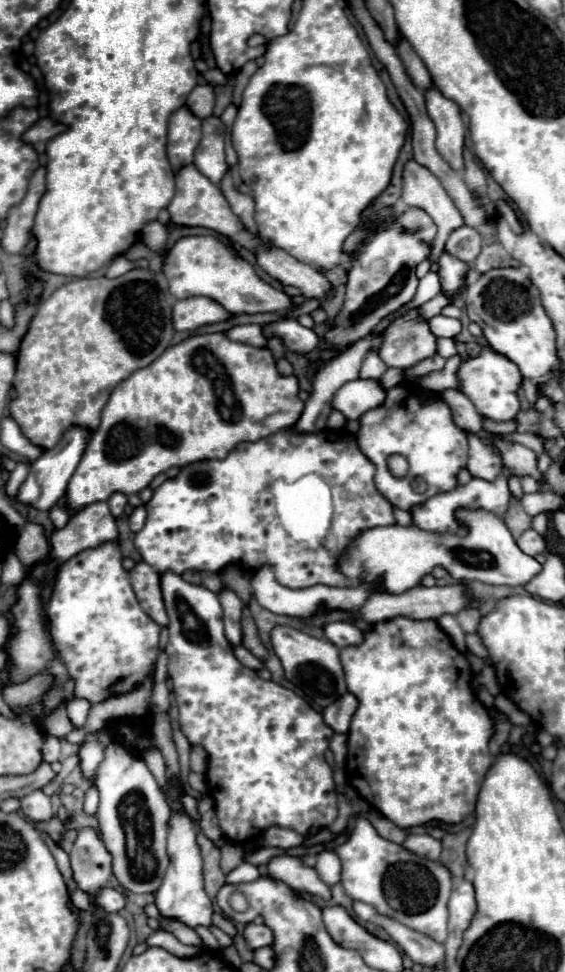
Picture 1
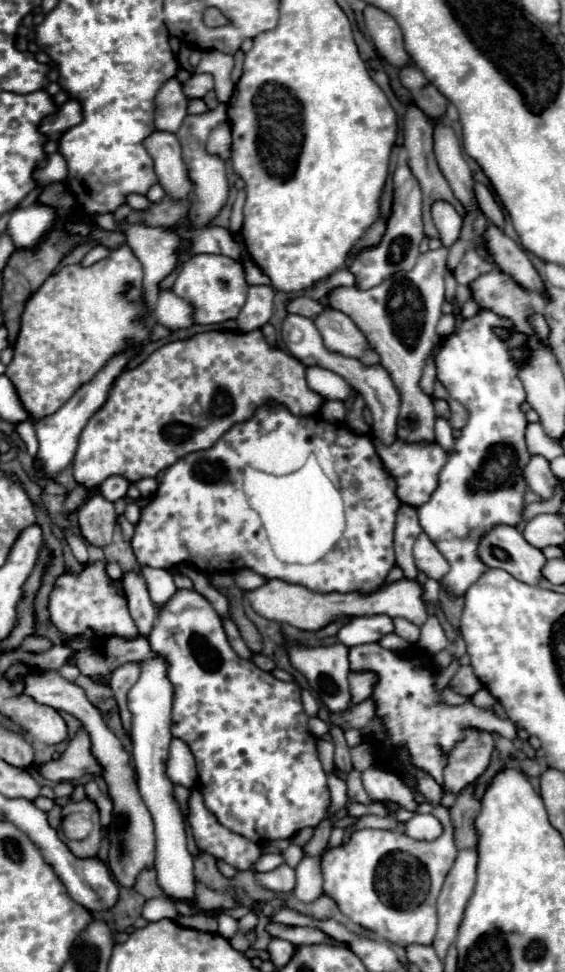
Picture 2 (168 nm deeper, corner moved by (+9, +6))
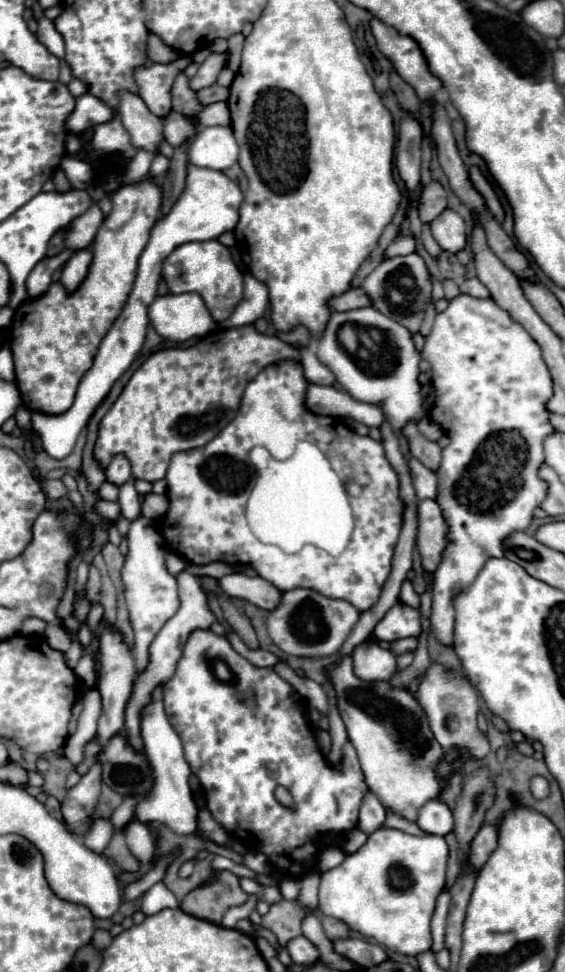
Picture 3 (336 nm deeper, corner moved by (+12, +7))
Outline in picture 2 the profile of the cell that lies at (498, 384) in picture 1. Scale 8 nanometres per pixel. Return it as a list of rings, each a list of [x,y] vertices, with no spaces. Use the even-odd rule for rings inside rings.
[[[480,309],[472,319],[464,319],[452,335],[442,339],[436,357],[438,381],[452,399],[468,409],[470,419],[456,439],[454,449],[448,453],[448,463],[440,473],[436,491],[416,511],[422,531],[450,563],[450,571],[440,579],[440,585],[454,595],[466,593],[466,589],[486,571],[484,563],[476,559],[480,535],[494,525],[520,523],[524,509],[526,483],[522,469],[524,463],[528,463],[530,453],[524,441],[528,421],[520,411],[526,393],[516,371],[516,359],[526,357],[526,351],[522,349],[524,335],[512,335],[510,339],[500,341],[494,335],[494,327],[510,327],[510,323],[508,319]]]

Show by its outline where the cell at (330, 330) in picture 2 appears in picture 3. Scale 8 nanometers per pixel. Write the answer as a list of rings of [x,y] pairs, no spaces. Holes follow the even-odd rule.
[[[361,308],[361,310],[349,310],[349,312],[333,312],[331,320],[327,324],[327,330],[317,340],[317,358],[335,374],[337,382],[349,392],[355,400],[367,402],[373,406],[379,406],[389,428],[395,432],[401,444],[401,452],[405,460],[409,462],[413,456],[409,452],[409,442],[403,436],[403,428],[409,422],[419,422],[427,414],[423,410],[423,396],[421,396],[421,382],[419,382],[419,362],[421,354],[413,344],[413,334],[399,324],[397,320],[381,314],[375,308]],[[343,324],[353,324],[357,328],[377,328],[377,334],[381,336],[381,362],[367,362],[359,356],[351,356],[339,342],[337,332]]]

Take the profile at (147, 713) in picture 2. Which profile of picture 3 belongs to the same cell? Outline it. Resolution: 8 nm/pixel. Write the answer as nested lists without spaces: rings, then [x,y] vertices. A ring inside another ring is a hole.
[[[179,572],[177,574],[177,586],[179,586],[179,610],[163,624],[163,628],[159,630],[159,634],[151,642],[149,666],[145,668],[145,674],[137,674],[135,684],[133,684],[133,698],[129,698],[129,706],[125,712],[125,734],[133,734],[133,742],[137,742],[137,746],[143,746],[141,736],[137,734],[137,706],[141,706],[141,702],[145,702],[145,694],[149,694],[149,690],[153,690],[153,686],[163,684],[165,678],[169,678],[169,674],[173,674],[173,670],[175,670],[175,666],[183,654],[183,646],[185,646],[187,638],[191,636],[191,632],[209,630],[211,624],[215,622],[215,614],[207,606],[209,596],[201,588],[197,576],[193,576],[189,572]]]

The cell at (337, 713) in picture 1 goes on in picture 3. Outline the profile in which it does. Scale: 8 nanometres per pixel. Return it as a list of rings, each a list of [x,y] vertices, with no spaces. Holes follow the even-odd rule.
[[[369,638],[353,650],[353,666],[355,674],[365,678],[365,682],[389,680],[395,672],[395,654],[381,648],[375,638]]]

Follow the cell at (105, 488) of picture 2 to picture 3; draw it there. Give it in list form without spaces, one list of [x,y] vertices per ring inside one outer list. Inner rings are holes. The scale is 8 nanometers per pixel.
[[[115,454],[113,460],[109,462],[105,474],[107,474],[107,480],[109,480],[109,482],[113,482],[113,484],[117,484],[117,486],[125,484],[125,482],[131,478],[131,464],[129,464],[129,460],[125,458],[125,454]]]

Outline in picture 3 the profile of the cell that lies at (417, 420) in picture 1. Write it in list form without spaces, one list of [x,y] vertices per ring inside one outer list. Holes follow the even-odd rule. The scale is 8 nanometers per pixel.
[[[413,458],[409,462],[411,466],[411,474],[413,474],[413,486],[417,492],[419,500],[425,498],[435,498],[437,496],[437,476],[435,472],[431,472],[429,468],[425,468],[421,462],[417,462],[417,458]]]

